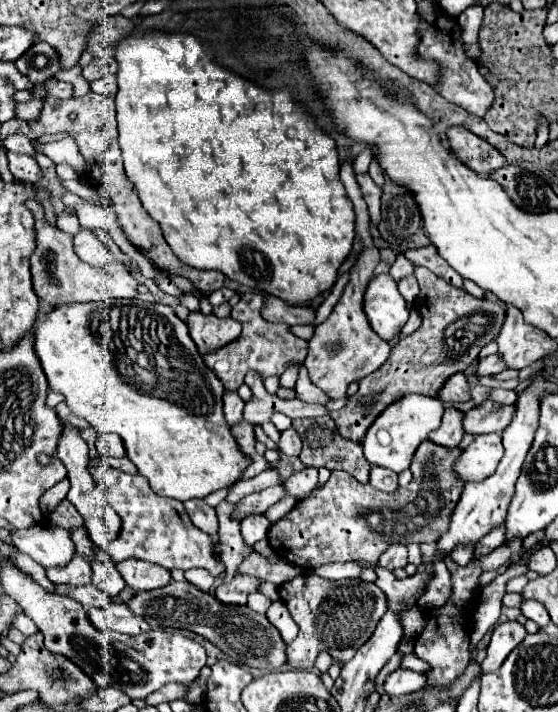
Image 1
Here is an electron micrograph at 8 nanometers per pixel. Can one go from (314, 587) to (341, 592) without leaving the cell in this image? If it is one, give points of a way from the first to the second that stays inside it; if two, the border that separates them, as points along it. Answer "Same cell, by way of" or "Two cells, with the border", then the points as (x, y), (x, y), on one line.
Same cell, by way of (327, 589)

